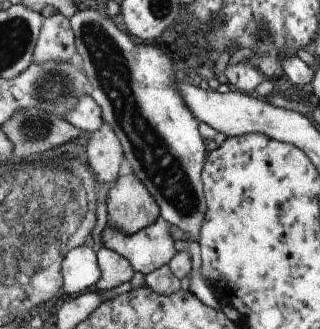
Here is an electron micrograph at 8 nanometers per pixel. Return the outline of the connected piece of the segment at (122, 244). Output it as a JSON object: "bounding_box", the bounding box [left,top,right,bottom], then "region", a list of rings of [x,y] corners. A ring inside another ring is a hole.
{"bounding_box":[101,216,177,276],"region":[[[163,216],[135,234],[123,234],[117,228],[103,228],[101,246],[117,252],[131,264],[135,272],[147,276],[153,270],[167,266],[177,254],[173,248],[175,240],[171,240],[169,228],[171,224]]]}

